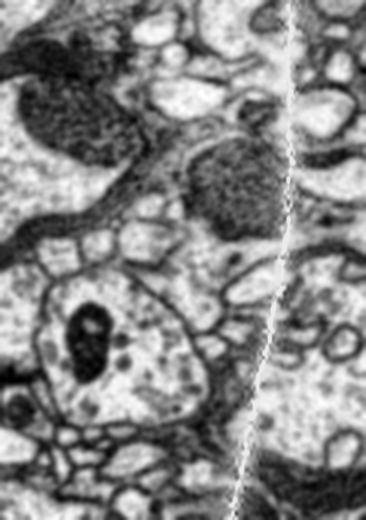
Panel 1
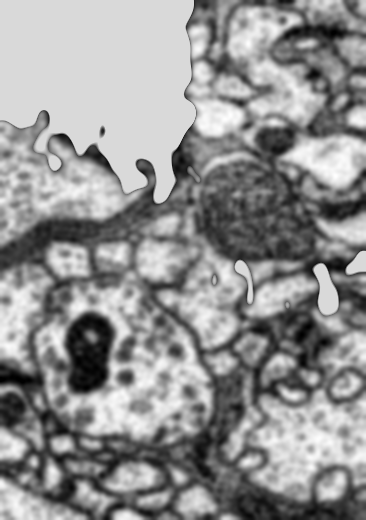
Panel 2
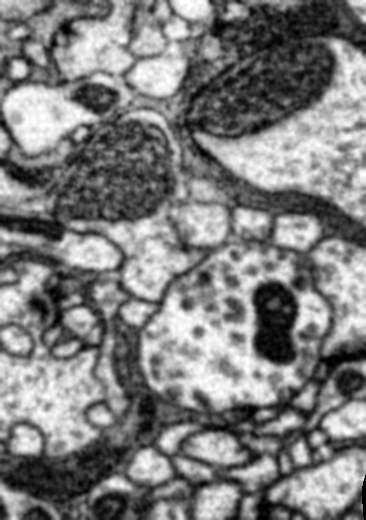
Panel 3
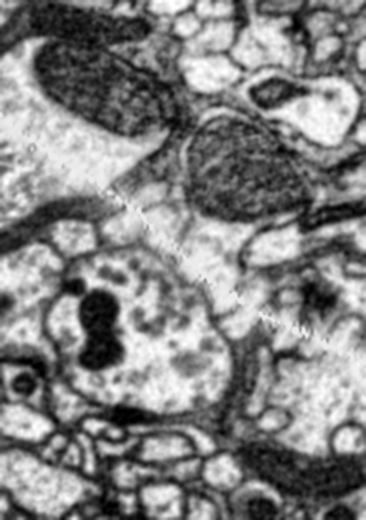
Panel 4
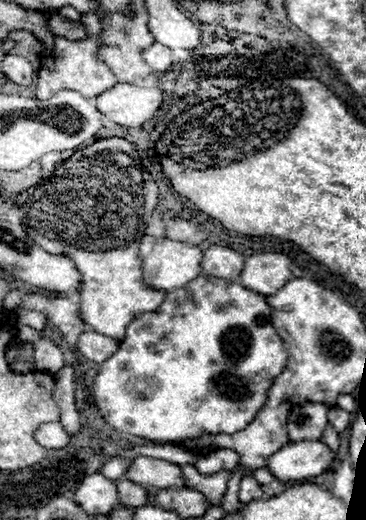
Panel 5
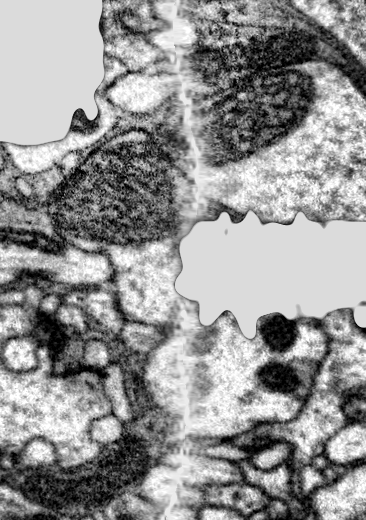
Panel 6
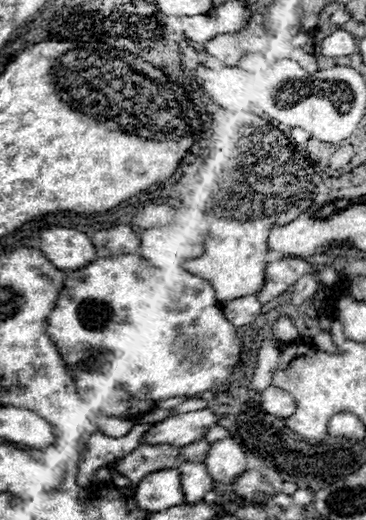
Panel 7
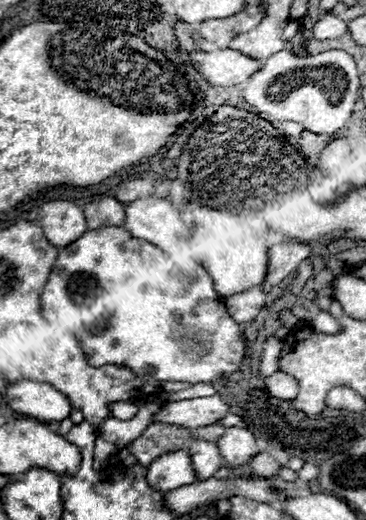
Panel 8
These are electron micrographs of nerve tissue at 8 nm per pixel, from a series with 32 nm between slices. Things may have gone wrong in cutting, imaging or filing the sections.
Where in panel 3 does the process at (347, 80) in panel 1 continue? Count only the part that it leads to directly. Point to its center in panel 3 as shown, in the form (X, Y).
(19, 69)

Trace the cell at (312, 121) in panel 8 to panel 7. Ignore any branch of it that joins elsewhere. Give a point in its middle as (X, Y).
(329, 103)

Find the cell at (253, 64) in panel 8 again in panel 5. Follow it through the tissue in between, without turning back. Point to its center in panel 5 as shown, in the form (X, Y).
(127, 106)

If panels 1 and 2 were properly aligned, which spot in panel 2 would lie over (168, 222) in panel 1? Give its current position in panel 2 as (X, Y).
(184, 238)

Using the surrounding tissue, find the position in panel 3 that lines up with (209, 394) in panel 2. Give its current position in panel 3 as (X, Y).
(148, 345)

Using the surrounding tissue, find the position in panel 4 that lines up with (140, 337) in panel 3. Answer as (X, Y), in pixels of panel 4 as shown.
(229, 352)

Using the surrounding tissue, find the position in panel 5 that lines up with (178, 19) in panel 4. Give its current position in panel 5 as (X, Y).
(168, 54)

